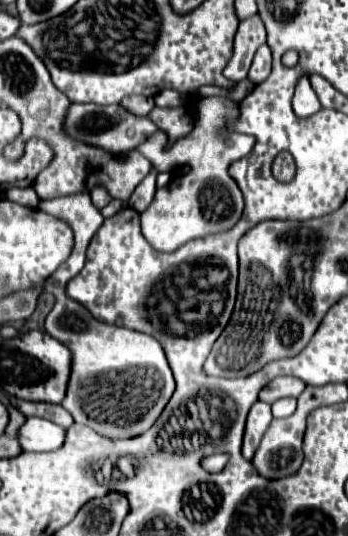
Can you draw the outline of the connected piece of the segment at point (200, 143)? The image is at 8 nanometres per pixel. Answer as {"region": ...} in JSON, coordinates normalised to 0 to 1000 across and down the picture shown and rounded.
{"region":[[[595,183],[578,194],[578,228],[560,228],[560,239],[549,243],[549,250],[503,261],[503,276],[532,276],[520,280],[526,295],[543,295],[543,321],[503,328],[480,347],[451,351],[445,369],[434,377],[434,384],[411,396],[405,403],[405,425],[411,425],[411,440],[422,444],[422,451],[457,466],[457,470],[503,470],[514,459],[526,459],[532,451],[555,448],[555,444],[583,444],[595,437],[618,437],[618,433],[641,433],[647,425],[670,422],[687,410],[687,399],[698,396],[698,366],[693,354],[681,351],[675,336],[652,325],[652,313],[675,302],[704,295],[727,272],[733,272],[733,257],[710,254],[710,250],[681,250],[681,246],[641,246],[635,235],[647,235],[647,228],[612,228],[612,198],[658,198],[664,187],[652,183]]]}

